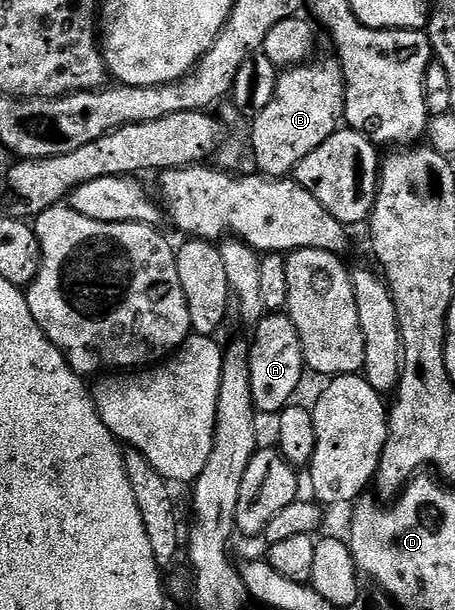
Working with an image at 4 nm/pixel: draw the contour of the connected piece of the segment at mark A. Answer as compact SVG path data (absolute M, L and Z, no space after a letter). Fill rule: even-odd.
M286 312L267 313L254 326L255 338L250 338L250 382L253 383L253 401L260 414L272 413L278 415L292 404L295 392L303 381L305 362L301 335Z

